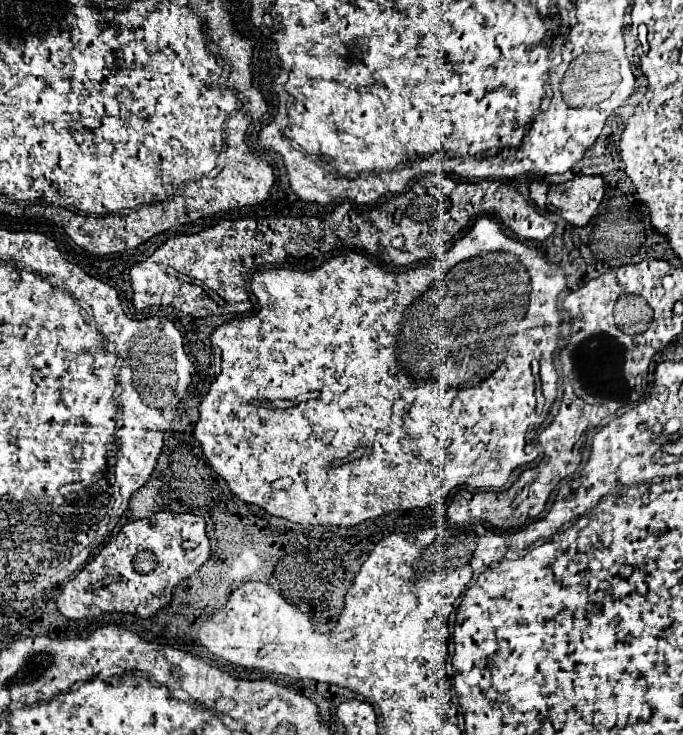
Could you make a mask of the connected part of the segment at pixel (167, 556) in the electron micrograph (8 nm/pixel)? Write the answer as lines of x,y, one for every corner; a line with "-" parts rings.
157,512
153,520
135,520
121,528
115,540
111,540
91,562
83,566
83,570
69,580
61,596
57,600
57,608
63,616
79,620
99,614
111,614
111,612
127,612
137,618
151,618
157,610
167,606
171,602
171,594
177,584
181,584
185,578
189,578
193,572
197,572
205,562
209,560
209,538
205,534
205,520
197,514
175,514
175,512

